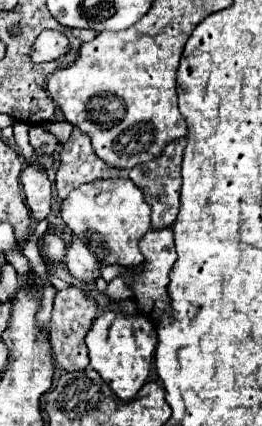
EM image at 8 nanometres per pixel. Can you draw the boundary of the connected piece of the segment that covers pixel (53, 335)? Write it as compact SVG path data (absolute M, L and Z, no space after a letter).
M67 287L67 289L61 289L55 295L53 317L51 317L51 323L49 323L49 343L51 343L51 349L53 349L55 363L59 363L65 371L79 371L79 369L85 369L89 365L87 347L85 347L83 337L89 331L89 327L95 319L95 313L97 313L95 297L89 295L81 287Z

